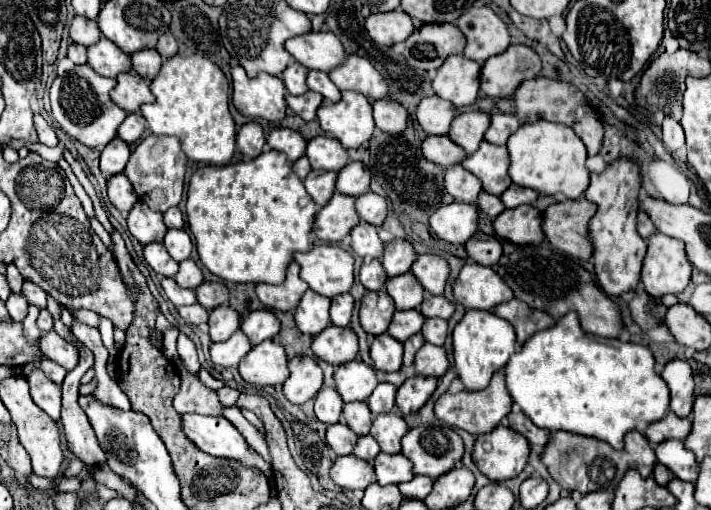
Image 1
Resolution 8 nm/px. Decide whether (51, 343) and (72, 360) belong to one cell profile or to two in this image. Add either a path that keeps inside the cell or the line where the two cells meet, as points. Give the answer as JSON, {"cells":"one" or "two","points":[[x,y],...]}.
{"cells":"one","points":[[58,353]]}

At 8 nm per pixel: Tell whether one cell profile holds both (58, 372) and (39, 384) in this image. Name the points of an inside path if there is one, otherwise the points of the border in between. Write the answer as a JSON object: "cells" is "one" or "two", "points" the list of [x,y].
{"cells":"two","points":[[40,369],[50,380],[52,380],[52,382],[61,385]]}

